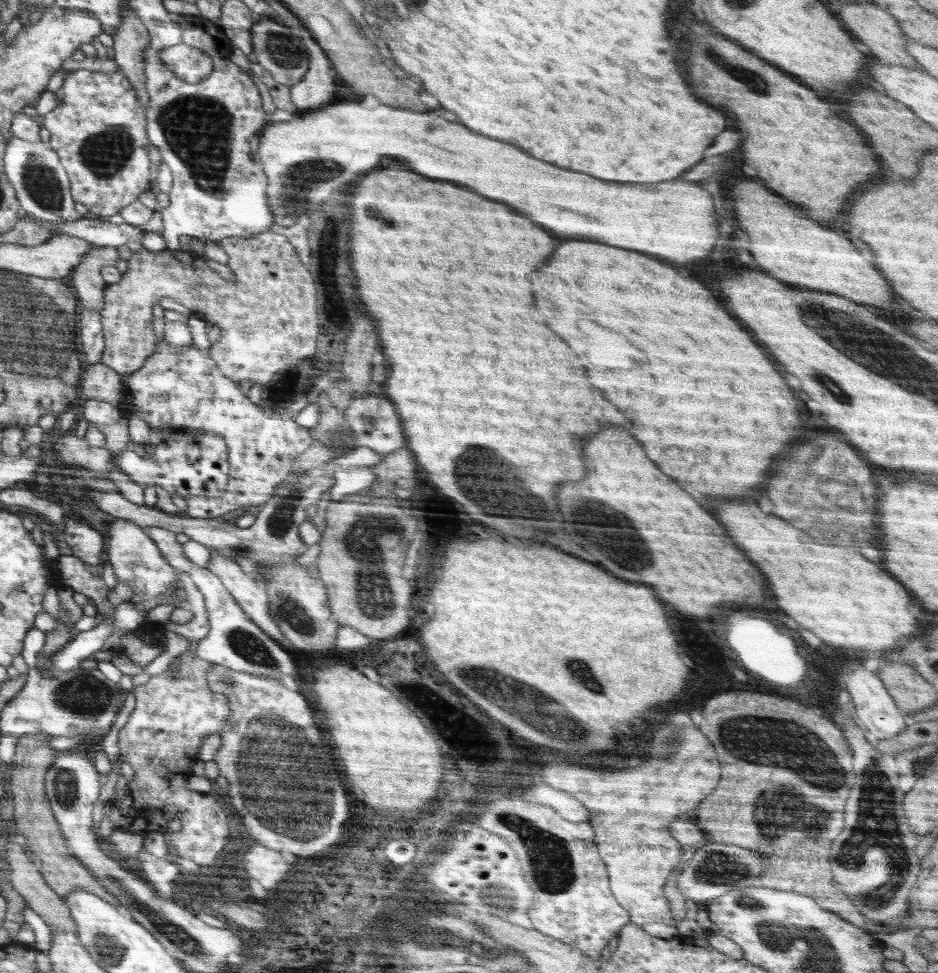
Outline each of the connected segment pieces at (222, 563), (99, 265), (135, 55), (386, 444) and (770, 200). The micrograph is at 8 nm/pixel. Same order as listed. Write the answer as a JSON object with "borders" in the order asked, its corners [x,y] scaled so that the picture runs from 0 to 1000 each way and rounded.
{"borders":[[[[224,567],[224,578],[220,584],[235,594],[242,607],[258,624],[258,629],[286,652],[285,654],[306,668],[311,666],[304,659],[303,651],[299,649],[299,644],[290,636],[290,632],[286,628],[286,612],[273,596],[269,596],[262,588],[258,588],[258,584],[252,578],[247,578],[230,567]]],[[[101,253],[87,263],[83,273],[78,275],[77,290],[85,302],[85,308],[88,309],[90,318],[107,321],[111,317],[111,298],[114,291],[109,287],[108,277],[115,273],[124,273],[126,270],[126,259],[122,253]]],[[[136,8],[130,12],[130,25],[126,31],[122,31],[123,63],[130,70],[132,78],[144,88],[148,103],[154,110],[159,106],[159,97],[154,88],[156,78],[154,74],[154,50],[158,46],[158,31],[151,25],[151,21]]],[[[405,401],[375,411],[371,418],[367,420],[367,432],[371,434],[373,441],[377,442],[382,459],[390,458],[390,460],[397,460],[397,462],[412,468],[433,456],[433,450],[431,450],[429,436],[426,436],[426,430],[422,425],[422,419],[420,419],[420,415],[416,413],[415,409],[407,407]]],[[[785,187],[774,199],[780,201],[789,232],[797,238],[802,249],[802,263],[821,284],[861,298],[887,300],[908,310],[934,318],[951,312],[951,296],[947,288],[928,273],[919,259],[913,257],[902,245],[891,243],[887,236],[872,232],[857,224],[846,210],[825,201],[806,187]]]]}

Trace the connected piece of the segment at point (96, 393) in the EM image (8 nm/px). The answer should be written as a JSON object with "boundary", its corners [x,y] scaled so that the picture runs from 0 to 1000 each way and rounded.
{"boundary":[[[107,372],[91,379],[87,405],[126,418],[133,414],[129,403],[130,385]]]}

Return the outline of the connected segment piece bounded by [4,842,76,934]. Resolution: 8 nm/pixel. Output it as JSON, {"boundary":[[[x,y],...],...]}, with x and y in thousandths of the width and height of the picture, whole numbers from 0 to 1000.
{"boundary":[[[11,865],[6,872],[6,884],[11,888],[11,901],[15,915],[23,921],[23,924],[31,929],[34,935],[41,938],[41,941],[47,946],[52,954],[62,954],[66,958],[75,958],[75,960],[81,960],[81,949],[79,945],[75,942],[75,932],[66,926],[66,923],[62,922],[49,909],[41,889],[29,880],[28,876],[21,868]]]}

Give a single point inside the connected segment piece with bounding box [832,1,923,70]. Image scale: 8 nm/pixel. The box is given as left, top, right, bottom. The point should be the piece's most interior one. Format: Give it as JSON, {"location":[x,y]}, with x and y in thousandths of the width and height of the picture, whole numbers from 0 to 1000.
{"location":[941,39]}

